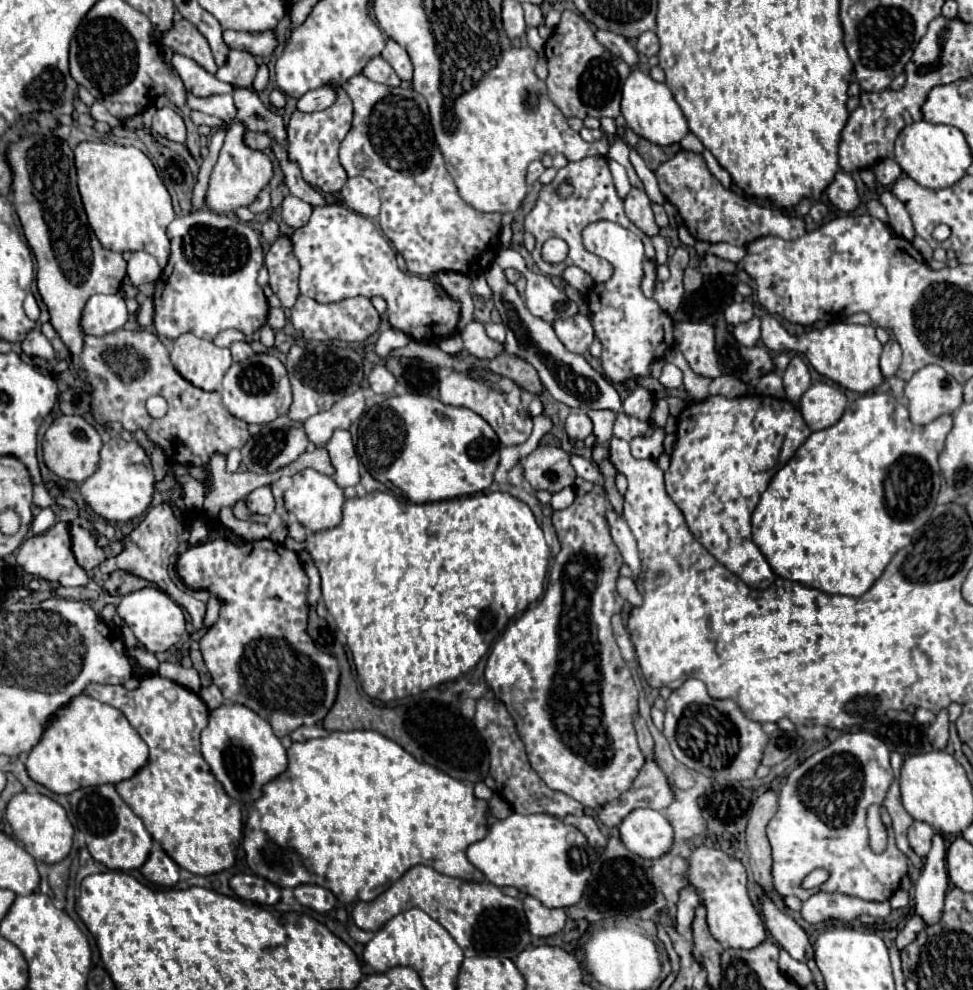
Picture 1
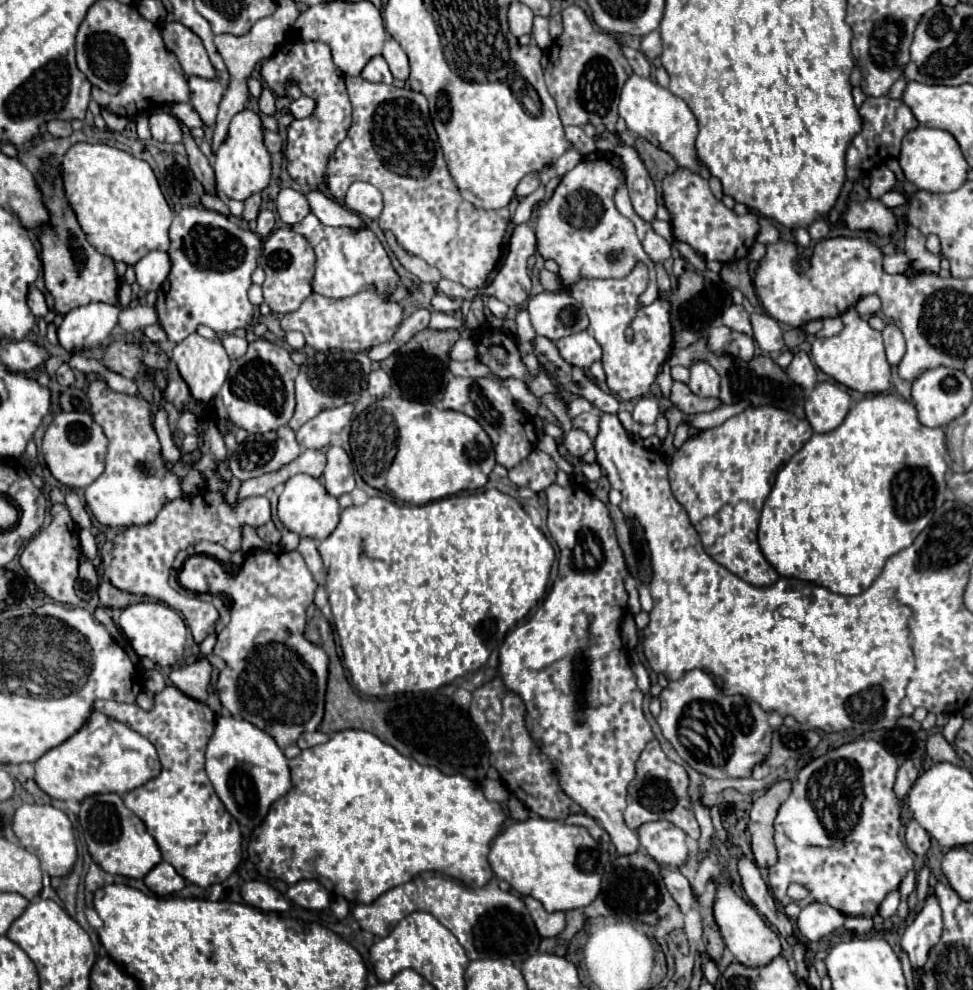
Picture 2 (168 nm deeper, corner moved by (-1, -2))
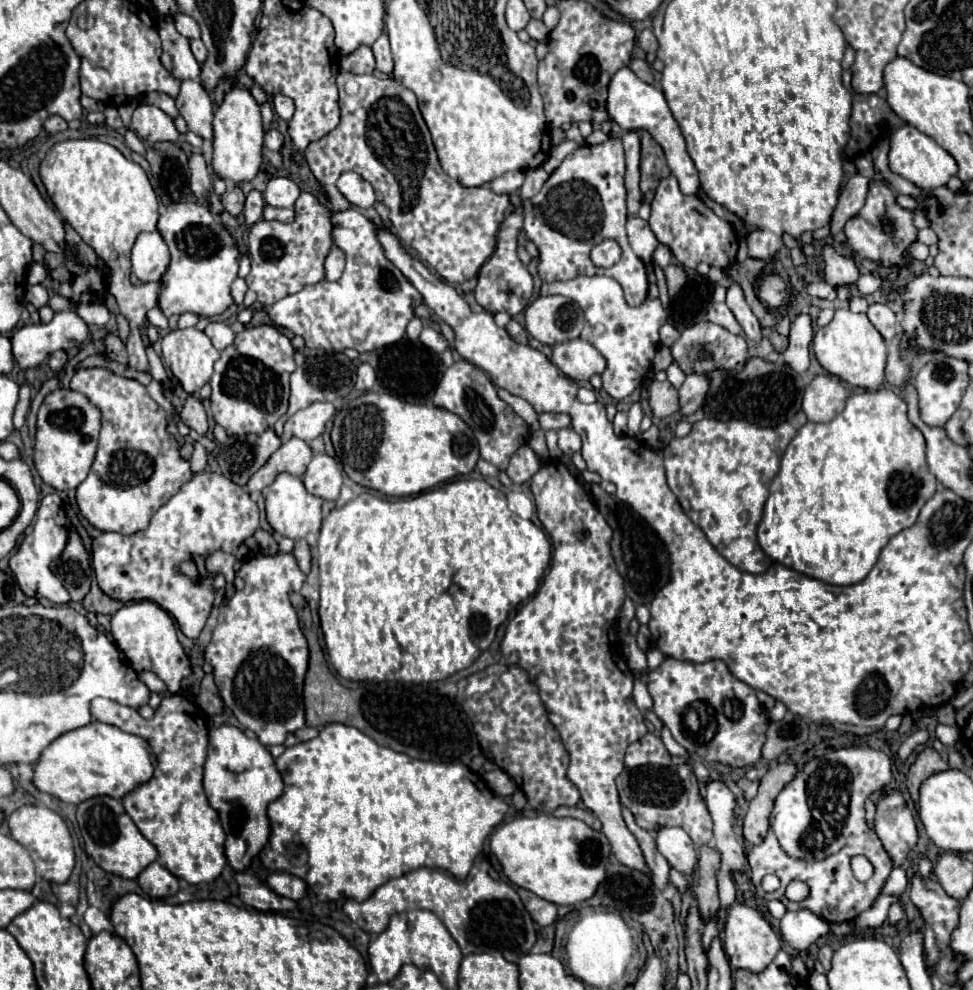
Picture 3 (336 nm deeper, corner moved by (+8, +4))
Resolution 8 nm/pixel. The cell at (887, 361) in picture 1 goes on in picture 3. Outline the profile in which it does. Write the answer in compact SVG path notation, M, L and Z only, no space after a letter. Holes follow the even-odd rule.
M871 304L867 310L867 316L871 320L871 324L881 332L881 336L891 342L891 338L895 336L895 314L891 308L887 308L885 304Z

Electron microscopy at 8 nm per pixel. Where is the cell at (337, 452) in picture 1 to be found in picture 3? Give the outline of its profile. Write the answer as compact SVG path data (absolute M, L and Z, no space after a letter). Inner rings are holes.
M317 454L307 466L307 472L303 474L305 490L313 496L319 496L323 500L337 502L339 490L343 484L341 470L337 462L327 454Z

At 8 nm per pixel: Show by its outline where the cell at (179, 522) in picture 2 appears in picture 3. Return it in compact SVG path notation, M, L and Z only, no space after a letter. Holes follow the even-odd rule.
M199 472L153 514L147 530L131 536L105 532L93 540L91 554L97 584L109 598L119 602L155 602L175 618L187 638L197 638L213 608L215 574L193 582L175 566L191 560L193 554L207 558L217 550L235 552L257 530L259 508L247 490L231 484L231 480L217 472Z

